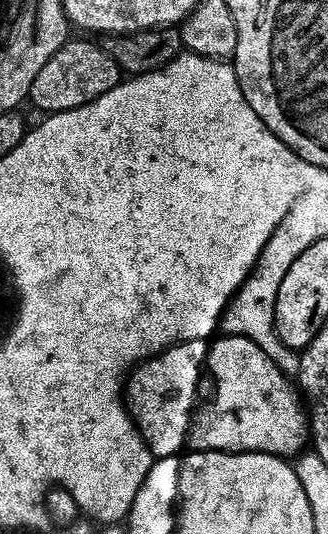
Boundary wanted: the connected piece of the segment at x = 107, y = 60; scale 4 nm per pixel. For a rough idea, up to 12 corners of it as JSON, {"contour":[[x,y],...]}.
{"contour":[[72,38],[37,73],[30,102],[68,111],[121,81],[102,46]]}

